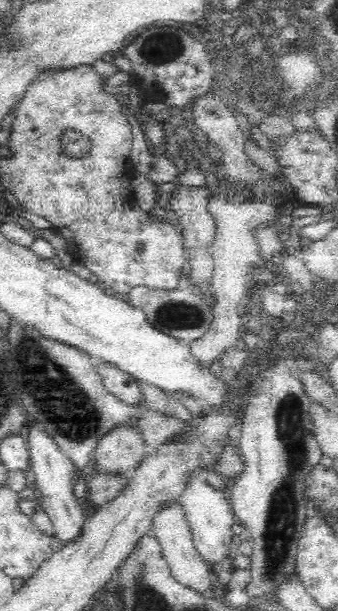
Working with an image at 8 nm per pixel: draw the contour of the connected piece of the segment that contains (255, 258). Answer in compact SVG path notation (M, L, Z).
M215 196L209 202L208 209L217 221L218 233L213 244L214 266L209 280L209 288L215 298L214 321L211 330L197 340L190 341L189 345L195 358L201 359L203 363L210 364L213 360L230 347L235 347L237 340L242 336L241 318L238 315L238 308L241 300L251 284L247 272L253 266L264 264L257 245L252 228L272 224L278 216L277 208L273 205L229 205L223 201L223 197Z

